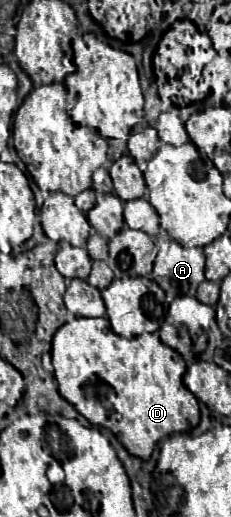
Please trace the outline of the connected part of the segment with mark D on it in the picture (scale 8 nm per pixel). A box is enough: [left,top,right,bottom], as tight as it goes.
[52,317,198,457]

